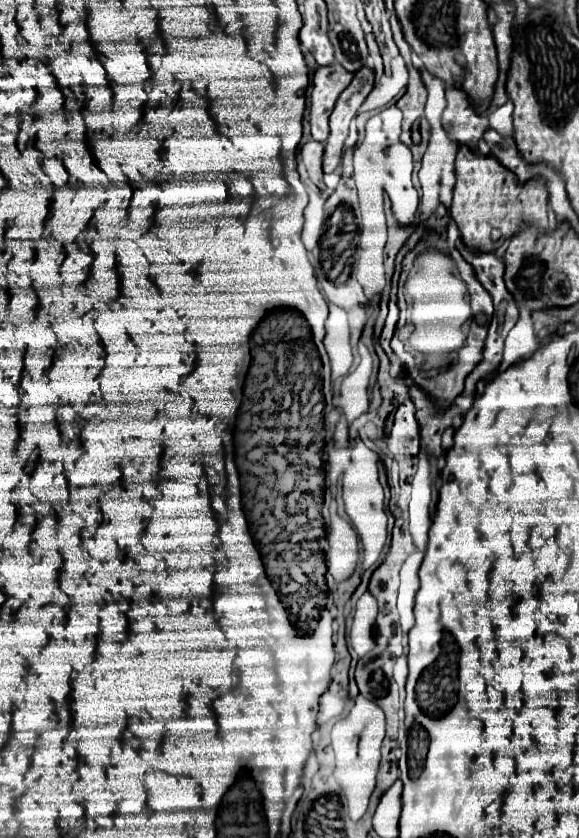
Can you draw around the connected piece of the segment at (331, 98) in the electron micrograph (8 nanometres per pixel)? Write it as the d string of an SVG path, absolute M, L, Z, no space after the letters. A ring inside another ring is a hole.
M331 63L327 67L319 67L313 77L313 93L311 93L311 135L315 141L323 143L329 137L329 115L335 107L341 91L351 83L351 71L343 71L339 63Z

